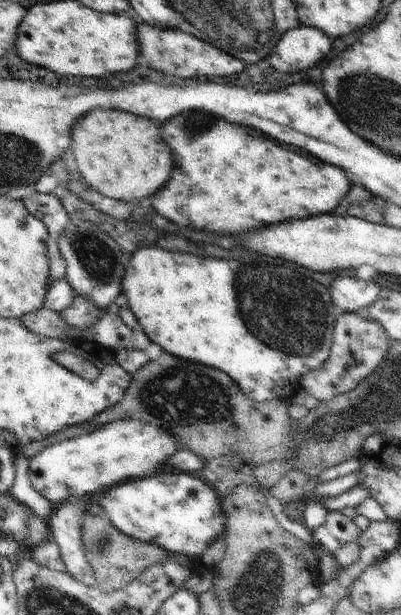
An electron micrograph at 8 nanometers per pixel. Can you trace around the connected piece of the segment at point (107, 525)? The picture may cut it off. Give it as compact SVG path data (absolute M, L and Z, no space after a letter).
M103 514L101 515L85 515L83 517L83 523L81 523L83 529L83 543L86 549L86 558L92 567L92 572L94 573L95 588L97 590L103 591L105 594L112 594L113 592L127 587L134 579L137 579L146 569L151 566L158 564L162 560L175 560L181 567L187 567L191 570L191 577L197 575L205 570L211 570L205 567L201 562L200 557L192 558L188 555L183 555L177 552L170 552L158 545L142 542L128 535L125 535L119 528L116 528L107 517Z

